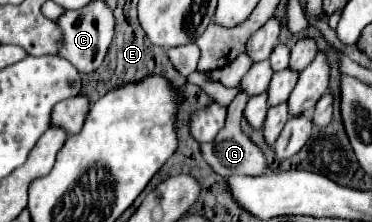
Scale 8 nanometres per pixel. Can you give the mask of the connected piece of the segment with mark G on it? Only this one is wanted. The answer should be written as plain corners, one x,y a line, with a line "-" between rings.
239,91
237,97
233,99
233,103
227,107
227,125
219,131
219,135
213,143
203,143
201,145
205,161
213,167
215,173
219,173
223,177
229,177
229,175
251,175
251,177
255,177
255,175
265,175
269,171
269,163
267,163
263,151
241,129
243,109
245,109
249,97
251,95
247,95
245,91

